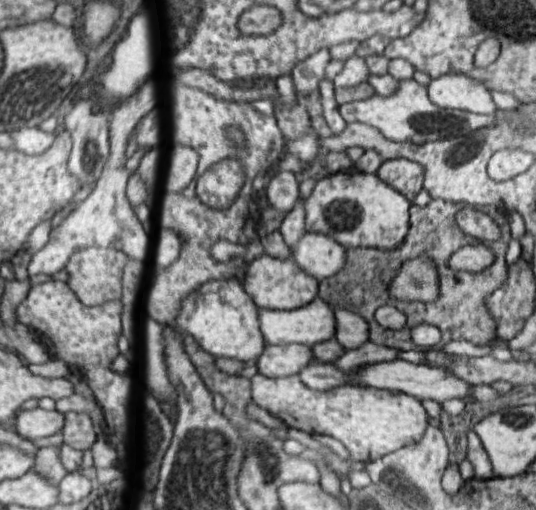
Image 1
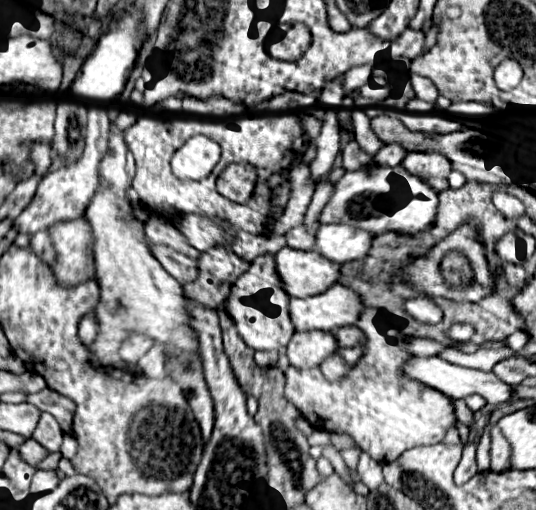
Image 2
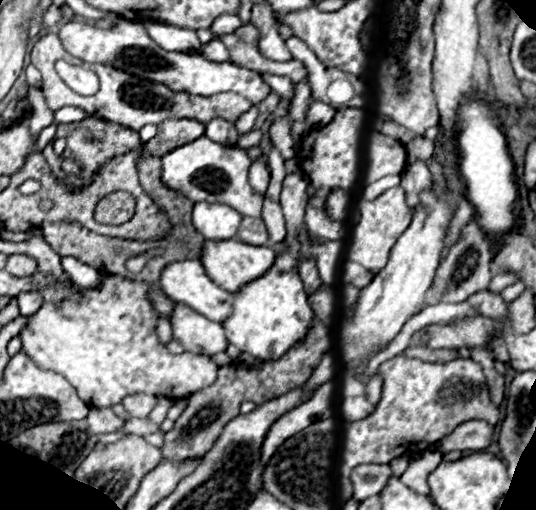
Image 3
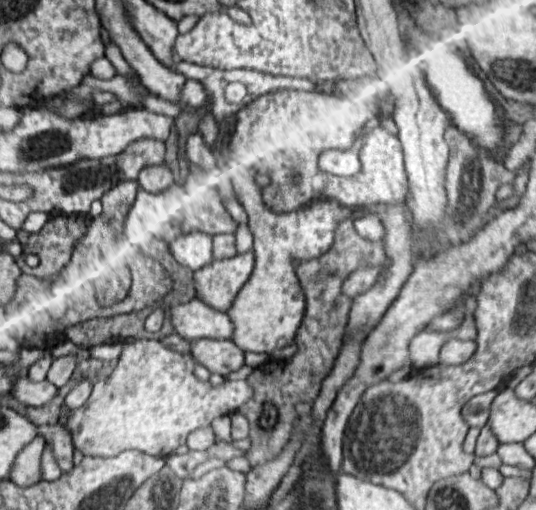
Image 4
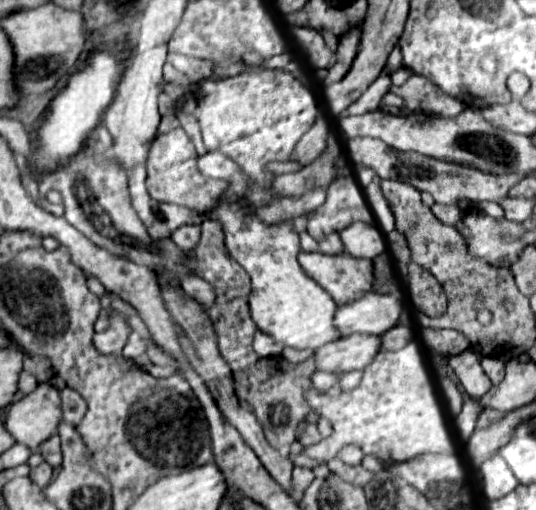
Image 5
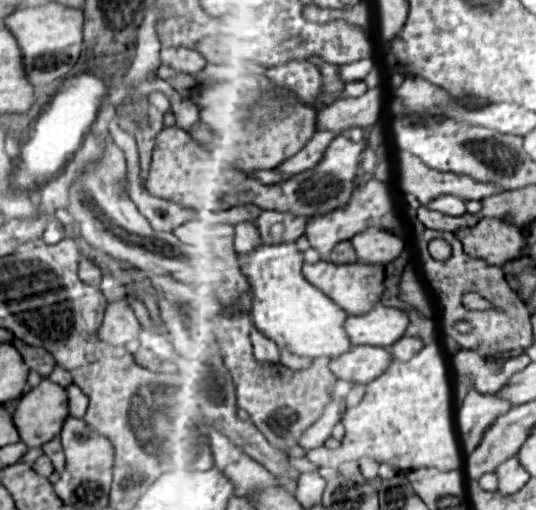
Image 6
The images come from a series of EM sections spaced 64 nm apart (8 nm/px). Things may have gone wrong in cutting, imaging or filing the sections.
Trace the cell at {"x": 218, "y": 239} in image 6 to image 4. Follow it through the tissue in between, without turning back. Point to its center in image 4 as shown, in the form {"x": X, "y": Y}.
{"x": 277, "y": 386}

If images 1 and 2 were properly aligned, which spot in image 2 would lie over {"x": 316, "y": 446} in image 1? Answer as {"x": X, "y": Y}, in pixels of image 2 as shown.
{"x": 338, "y": 449}

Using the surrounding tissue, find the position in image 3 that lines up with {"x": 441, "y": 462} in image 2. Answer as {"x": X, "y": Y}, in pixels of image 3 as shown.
{"x": 26, "y": 375}

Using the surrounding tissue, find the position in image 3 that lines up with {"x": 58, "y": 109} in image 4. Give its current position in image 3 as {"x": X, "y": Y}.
{"x": 162, "y": 34}

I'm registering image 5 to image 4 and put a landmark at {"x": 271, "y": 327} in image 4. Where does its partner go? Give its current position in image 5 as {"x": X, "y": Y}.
{"x": 280, "y": 326}

